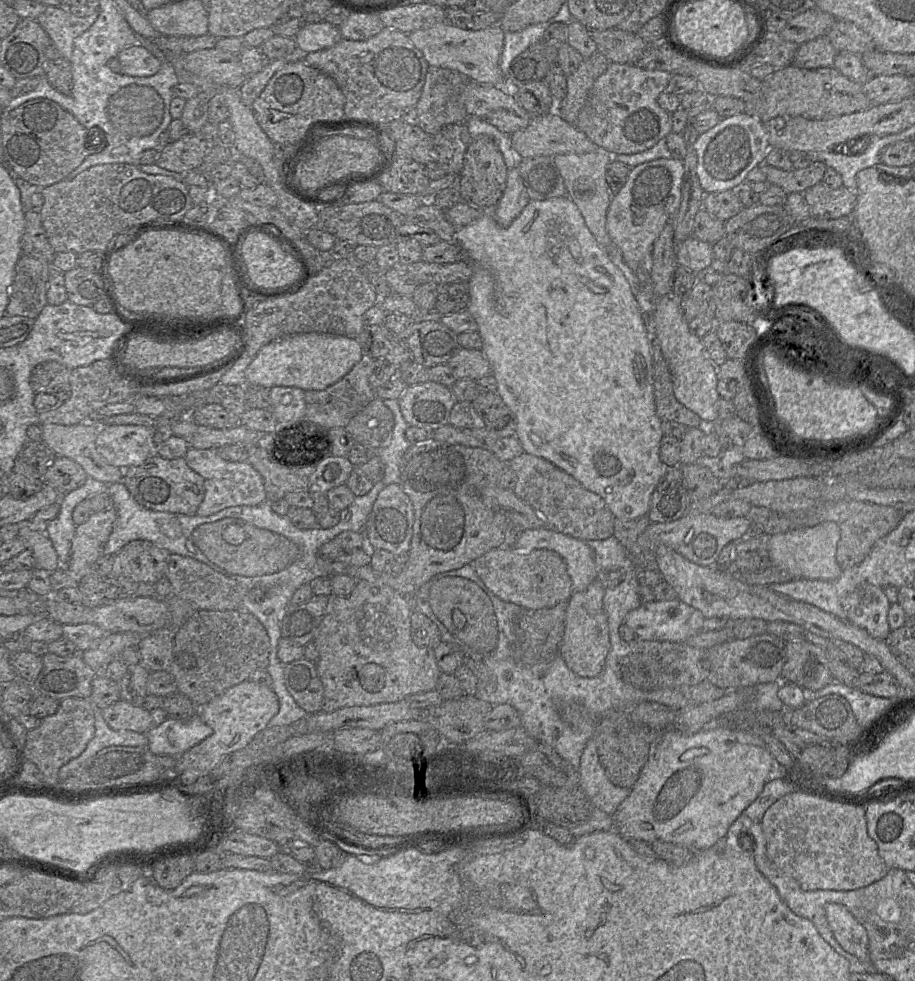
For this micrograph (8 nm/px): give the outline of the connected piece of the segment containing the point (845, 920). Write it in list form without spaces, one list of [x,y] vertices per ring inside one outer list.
[[[837,903],[826,904],[825,914],[840,946],[862,963],[870,962],[867,931],[853,914],[845,906]]]

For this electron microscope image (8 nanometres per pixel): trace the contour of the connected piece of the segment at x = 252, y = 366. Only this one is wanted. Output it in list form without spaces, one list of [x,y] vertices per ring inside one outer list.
[[[300,333],[283,336],[262,347],[245,370],[245,384],[265,388],[298,387],[323,390],[345,376],[363,356],[358,338],[331,333]]]

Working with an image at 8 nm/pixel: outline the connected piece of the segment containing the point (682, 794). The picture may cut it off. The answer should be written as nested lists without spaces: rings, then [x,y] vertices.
[[[716,722],[693,734],[667,728],[657,733],[630,795],[612,815],[614,829],[626,839],[651,844],[655,841],[671,842],[693,851],[708,849],[726,836],[731,824],[758,797],[764,785],[781,777],[781,772],[781,765],[765,742],[753,733],[732,730]]]

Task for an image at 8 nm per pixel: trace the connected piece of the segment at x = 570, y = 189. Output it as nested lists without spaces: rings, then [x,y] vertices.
[[[606,150],[585,154],[558,154],[552,157],[563,178],[567,197],[579,208],[586,226],[608,255],[613,250],[621,252],[613,243],[607,231],[607,211],[612,199],[609,185],[606,181],[606,167],[613,160],[613,156]]]

